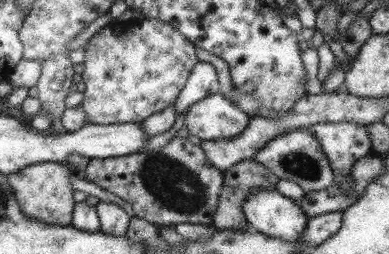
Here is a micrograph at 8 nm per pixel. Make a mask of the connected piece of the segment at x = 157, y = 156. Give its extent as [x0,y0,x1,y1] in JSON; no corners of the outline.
[84,138,222,226]

